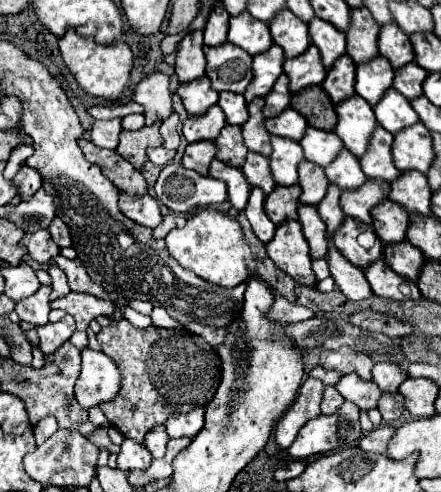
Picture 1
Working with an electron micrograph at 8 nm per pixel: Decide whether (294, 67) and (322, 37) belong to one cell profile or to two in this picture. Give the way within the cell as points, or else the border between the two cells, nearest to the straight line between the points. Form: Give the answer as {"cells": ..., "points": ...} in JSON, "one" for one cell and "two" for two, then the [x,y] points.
{"cells":"two","points":[[311,43],[314,43],[318,47],[320,58],[322,59],[322,64],[324,65],[324,68],[326,68],[327,71]]}

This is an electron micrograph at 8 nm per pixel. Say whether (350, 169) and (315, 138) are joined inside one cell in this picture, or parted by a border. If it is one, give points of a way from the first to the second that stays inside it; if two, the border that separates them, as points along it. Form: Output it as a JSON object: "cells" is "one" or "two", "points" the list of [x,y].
{"cells":"two","points":[[324,169],[338,156],[340,150],[345,147]]}

